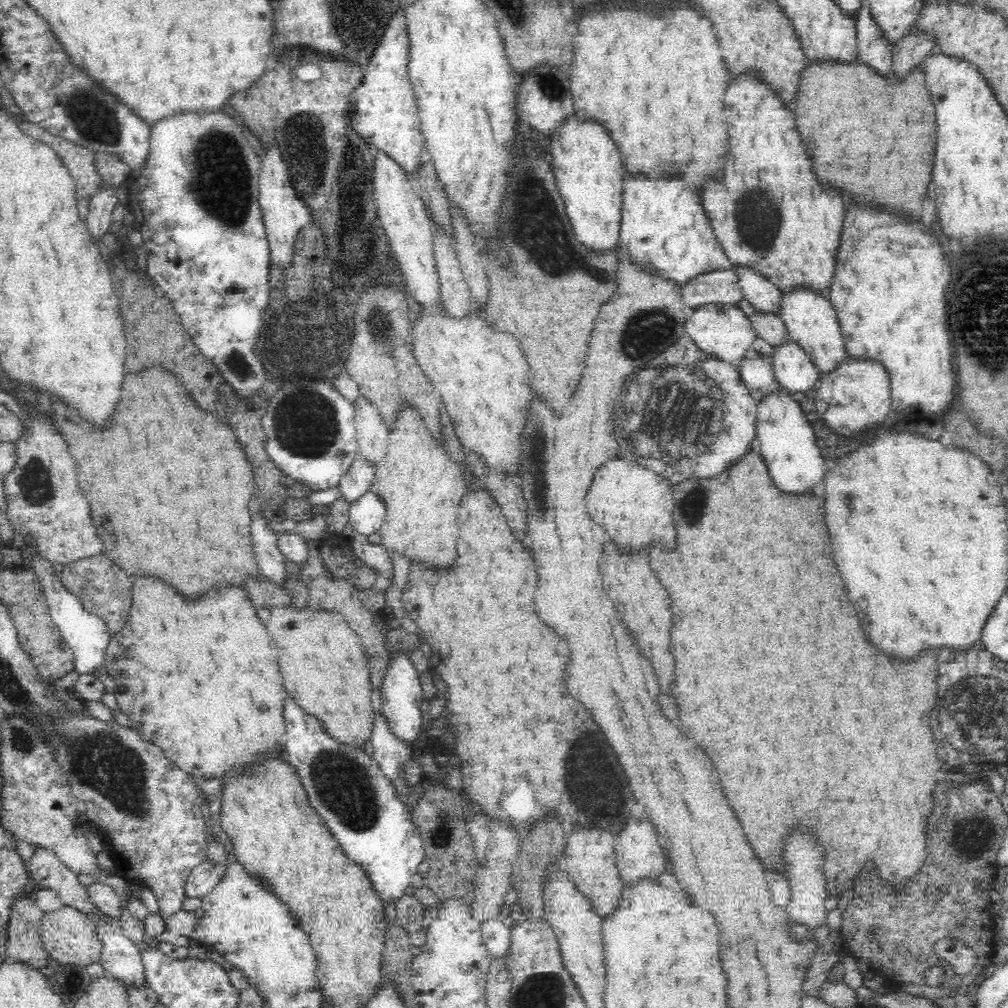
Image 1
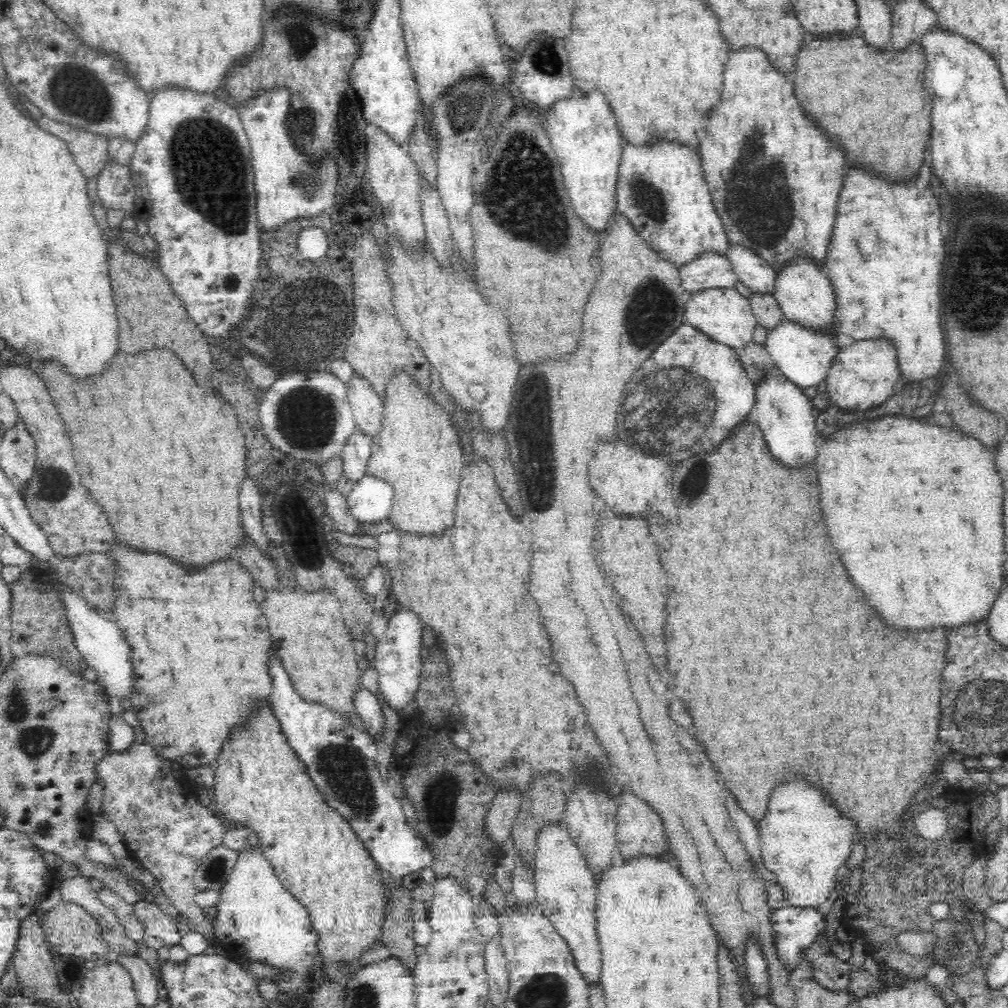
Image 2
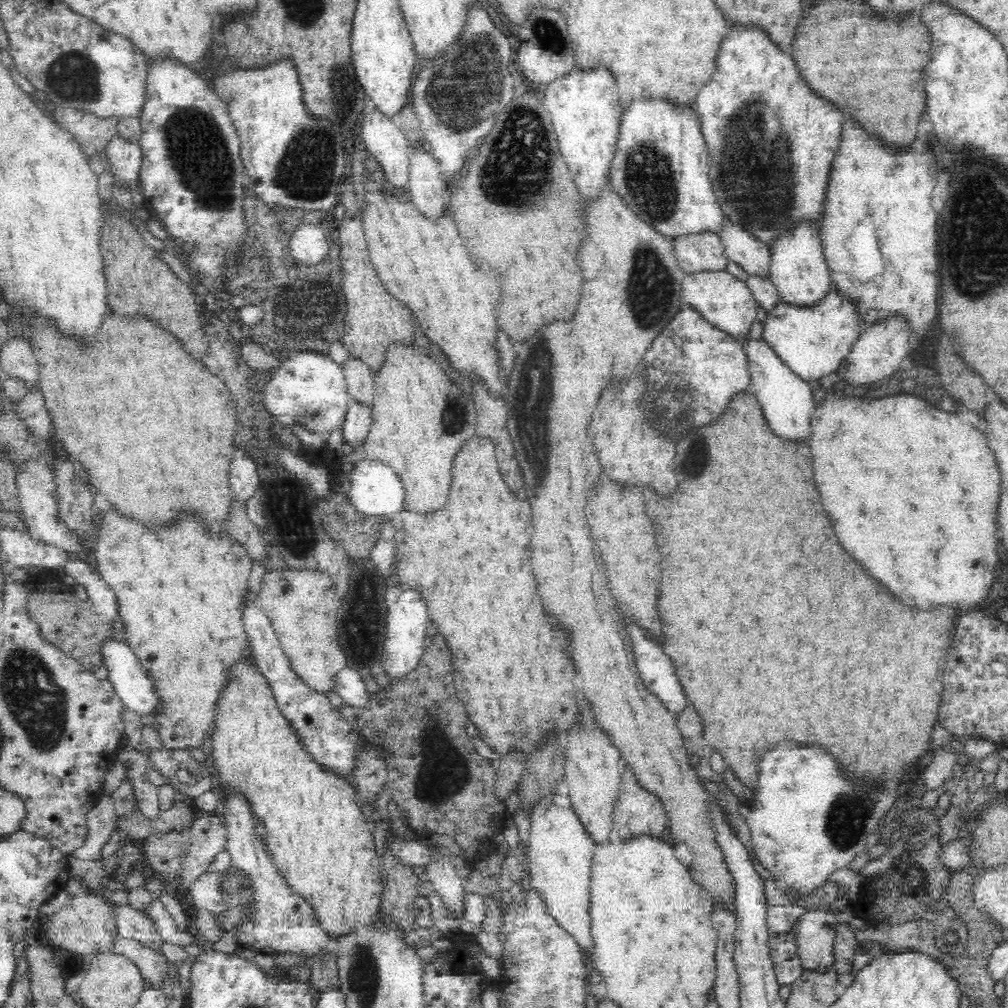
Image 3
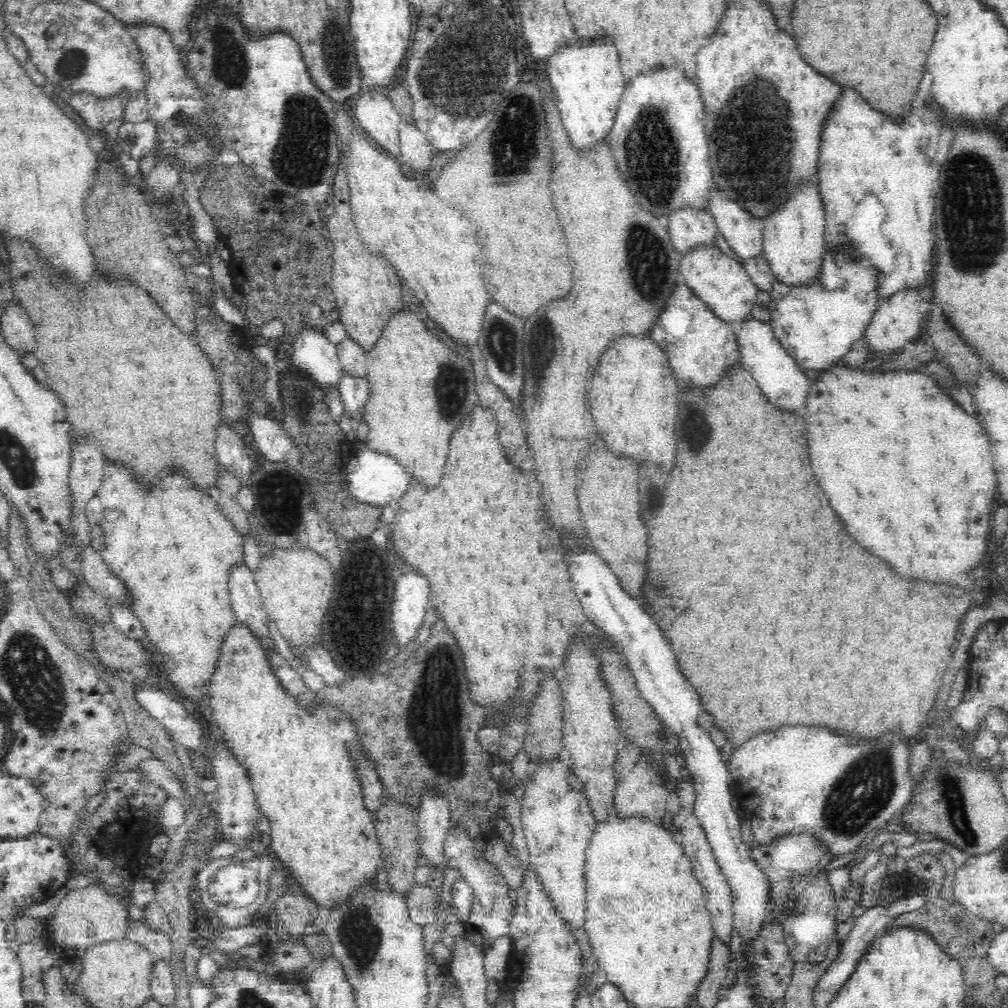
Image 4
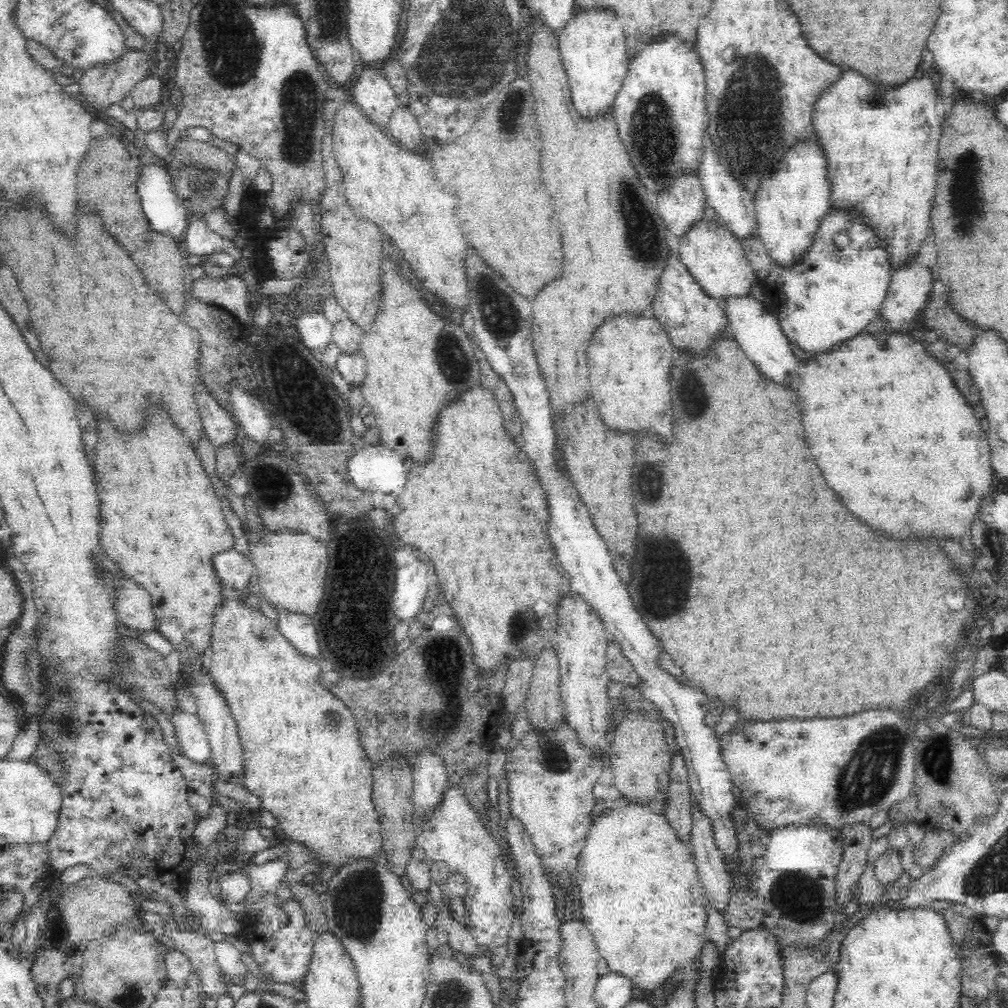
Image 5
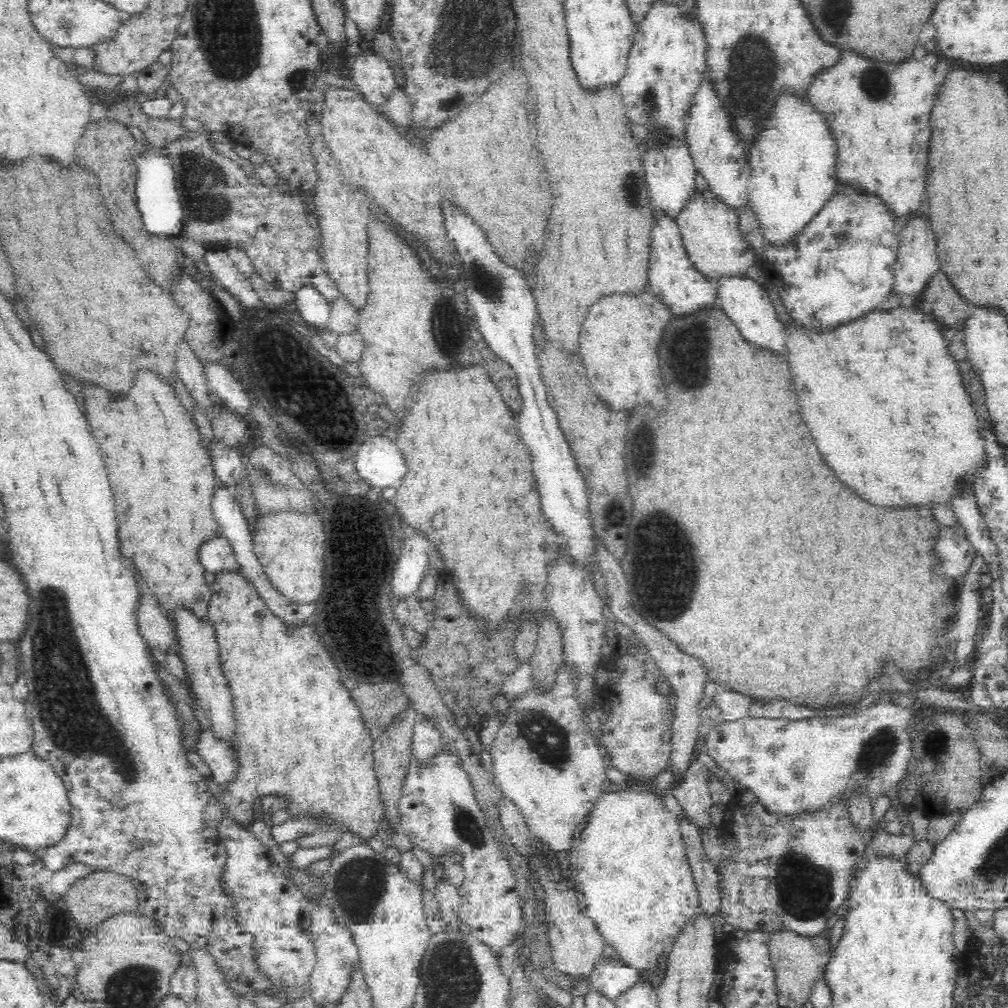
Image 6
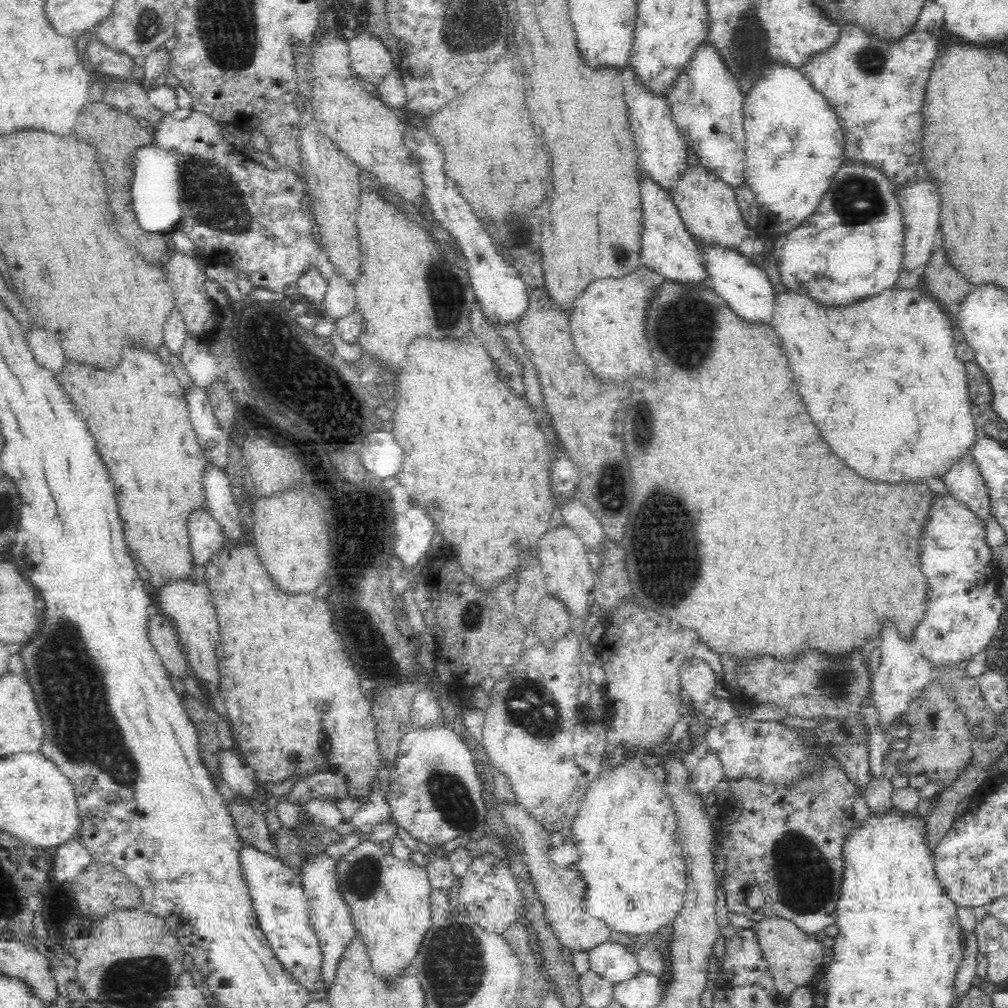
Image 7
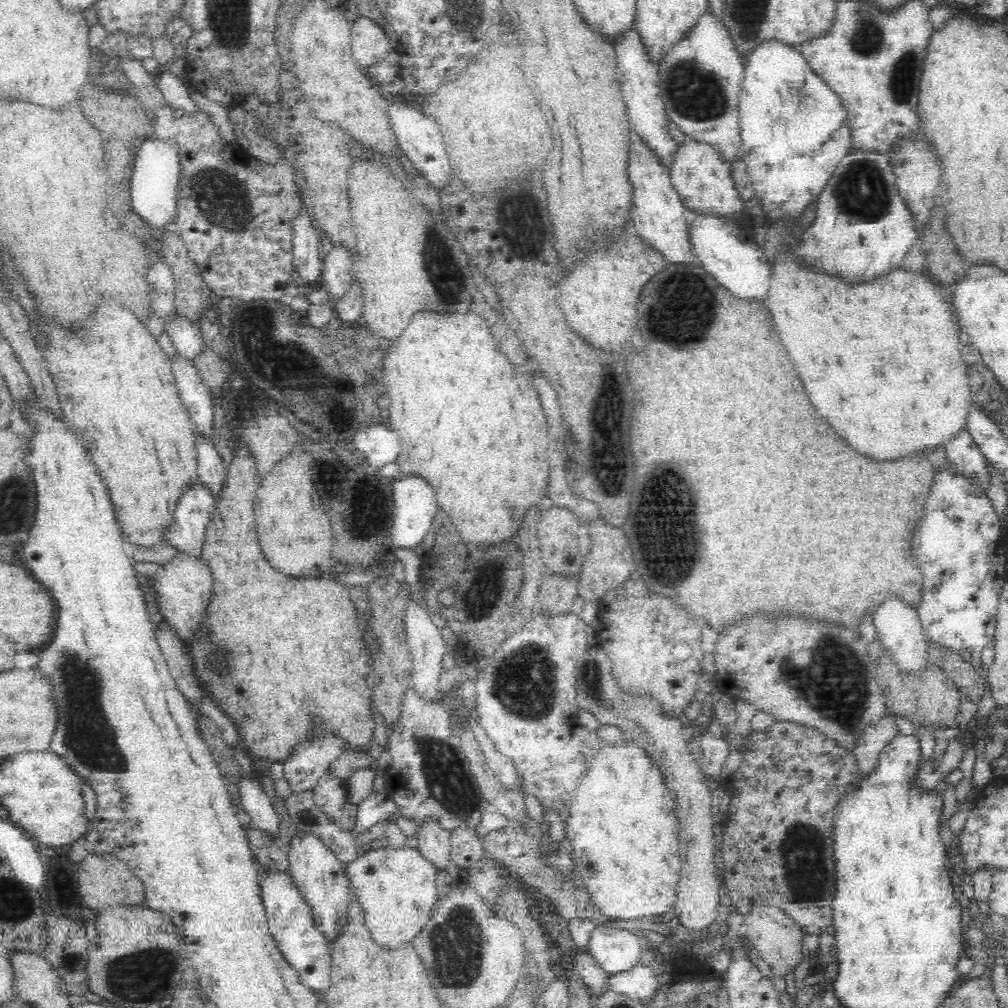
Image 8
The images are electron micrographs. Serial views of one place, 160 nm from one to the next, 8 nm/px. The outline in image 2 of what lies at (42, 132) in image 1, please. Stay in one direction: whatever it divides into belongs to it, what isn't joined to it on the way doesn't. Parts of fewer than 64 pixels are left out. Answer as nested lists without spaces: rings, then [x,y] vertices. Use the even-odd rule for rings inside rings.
[[[44,114],[36,122],[38,126],[42,126],[42,129],[58,135],[58,138],[66,142],[70,153],[74,155],[74,161],[88,180],[98,176],[100,169],[108,161],[108,135],[90,132],[82,127],[54,120]]]

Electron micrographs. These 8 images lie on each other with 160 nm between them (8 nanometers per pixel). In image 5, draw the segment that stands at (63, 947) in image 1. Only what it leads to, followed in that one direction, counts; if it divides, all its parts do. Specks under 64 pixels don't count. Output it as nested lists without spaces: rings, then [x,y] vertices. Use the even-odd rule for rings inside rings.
[[[104,876],[86,877],[68,886],[57,902],[58,910],[70,940],[82,940],[84,945],[103,937],[114,930],[114,926],[132,921],[139,915],[138,900],[126,886],[105,879]]]

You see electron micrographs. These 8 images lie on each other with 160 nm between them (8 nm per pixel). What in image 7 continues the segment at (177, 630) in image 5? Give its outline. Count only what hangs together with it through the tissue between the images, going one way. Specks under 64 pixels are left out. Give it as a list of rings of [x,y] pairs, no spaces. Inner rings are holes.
[[[126,344],[122,348],[120,362],[114,368],[102,370],[90,364],[66,360],[62,370],[54,374],[54,378],[76,404],[76,410],[80,412],[82,420],[88,424],[90,434],[95,438],[98,456],[106,464],[107,473],[114,485],[125,543],[137,556],[138,562],[150,573],[148,581],[158,589],[168,579],[192,577],[194,562],[189,551],[187,520],[194,509],[205,506],[203,470],[208,465],[208,460],[197,443],[187,411],[184,389],[178,383],[173,370],[168,364],[164,364],[158,352],[150,352],[144,346]]]

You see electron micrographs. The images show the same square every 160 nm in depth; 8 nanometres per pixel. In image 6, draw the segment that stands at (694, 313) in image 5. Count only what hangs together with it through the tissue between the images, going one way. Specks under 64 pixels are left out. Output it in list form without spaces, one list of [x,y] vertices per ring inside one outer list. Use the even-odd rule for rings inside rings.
[[[654,210],[658,211],[658,213],[654,214],[652,226],[650,226],[650,244],[649,244],[649,250],[650,254],[648,256],[648,289],[651,290],[653,294],[656,294],[657,296],[662,297],[664,299],[664,302],[666,305],[670,307],[670,312],[676,314],[684,314],[684,313],[691,313],[694,311],[697,311],[698,309],[701,309],[702,307],[709,307],[712,304],[715,304],[717,302],[717,288],[714,282],[710,281],[708,277],[702,271],[699,271],[697,269],[697,266],[693,264],[692,261],[690,261],[689,255],[687,254],[686,247],[683,245],[683,241],[680,235],[679,227],[677,220],[674,219],[674,217],[670,217],[668,213],[661,212],[660,210]]]

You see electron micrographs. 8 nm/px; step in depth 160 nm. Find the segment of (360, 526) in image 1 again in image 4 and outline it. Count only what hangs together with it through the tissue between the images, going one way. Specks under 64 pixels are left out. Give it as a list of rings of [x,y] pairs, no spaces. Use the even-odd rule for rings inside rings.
[[[366,444],[362,448],[352,450],[352,454],[348,454],[346,476],[350,494],[356,497],[356,500],[370,503],[380,508],[382,506],[392,506],[392,502],[398,502],[400,496],[406,492],[408,482],[410,482],[406,467],[394,460],[392,455],[379,453],[374,449],[368,448]]]

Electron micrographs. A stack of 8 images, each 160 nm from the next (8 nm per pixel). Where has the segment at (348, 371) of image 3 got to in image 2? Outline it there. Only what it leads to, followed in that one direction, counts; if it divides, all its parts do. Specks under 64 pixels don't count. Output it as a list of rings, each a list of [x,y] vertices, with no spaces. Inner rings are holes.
[[[353,372],[345,383],[347,399],[352,409],[353,420],[364,433],[372,436],[381,429],[383,417],[383,400],[372,387],[372,383]]]

